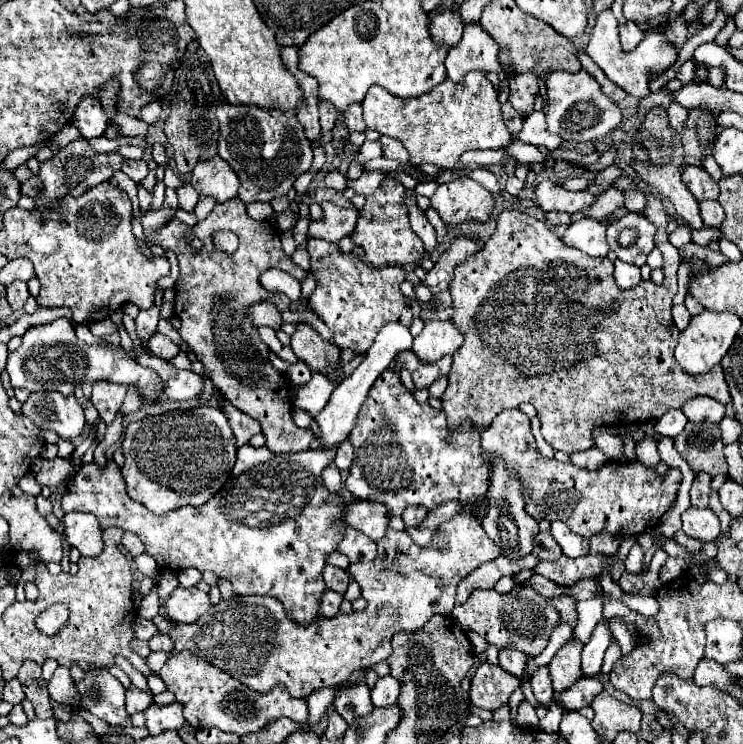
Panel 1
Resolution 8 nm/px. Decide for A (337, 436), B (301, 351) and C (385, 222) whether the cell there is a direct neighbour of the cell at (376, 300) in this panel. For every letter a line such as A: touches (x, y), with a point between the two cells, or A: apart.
A: touches (382, 327)
B: touches (337, 345)
C: touches (381, 266)

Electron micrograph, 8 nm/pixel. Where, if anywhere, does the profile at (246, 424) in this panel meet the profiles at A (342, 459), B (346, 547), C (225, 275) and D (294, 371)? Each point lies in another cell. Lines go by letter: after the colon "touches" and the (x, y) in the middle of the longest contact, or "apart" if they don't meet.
A: apart
B: apart
C: touches (240, 410)
D: apart

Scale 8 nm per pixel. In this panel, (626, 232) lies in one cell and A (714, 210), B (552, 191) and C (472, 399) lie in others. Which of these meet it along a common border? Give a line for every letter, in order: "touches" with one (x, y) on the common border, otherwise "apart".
A: apart
B: apart
C: touches (655, 230)

